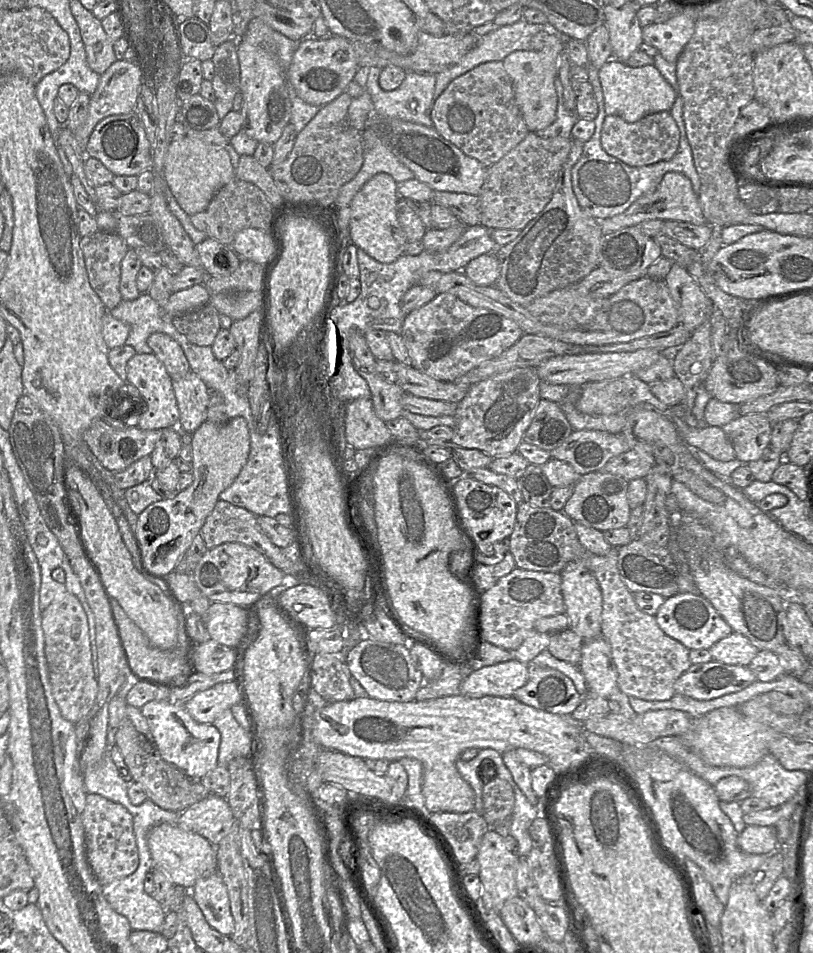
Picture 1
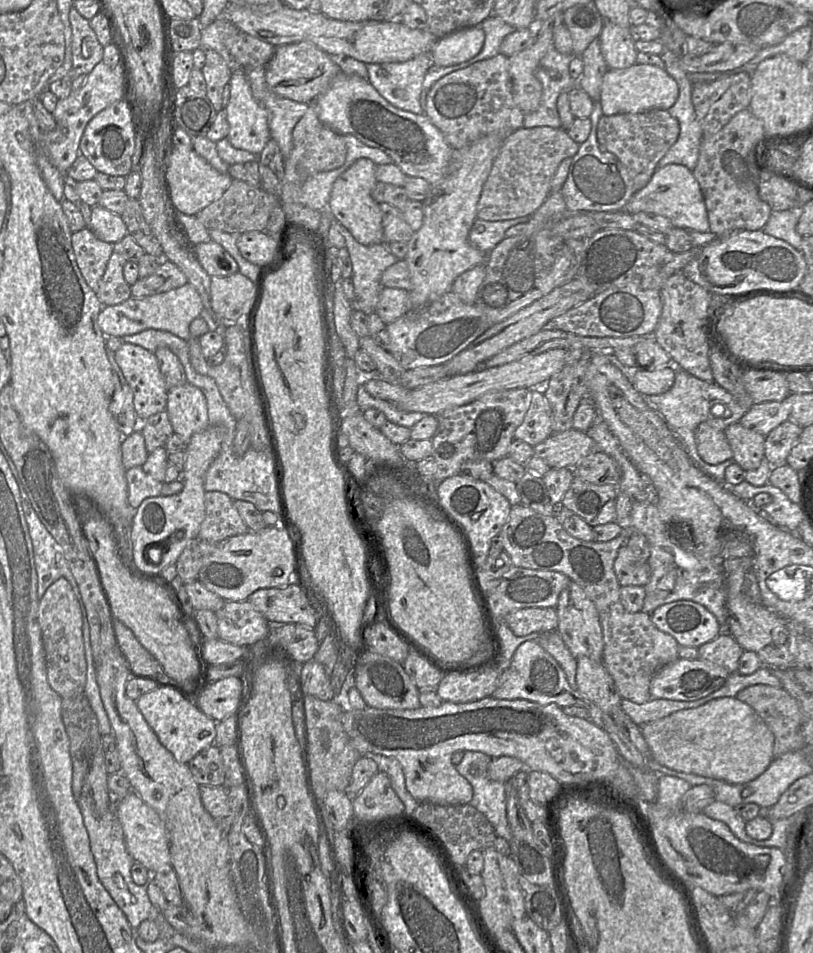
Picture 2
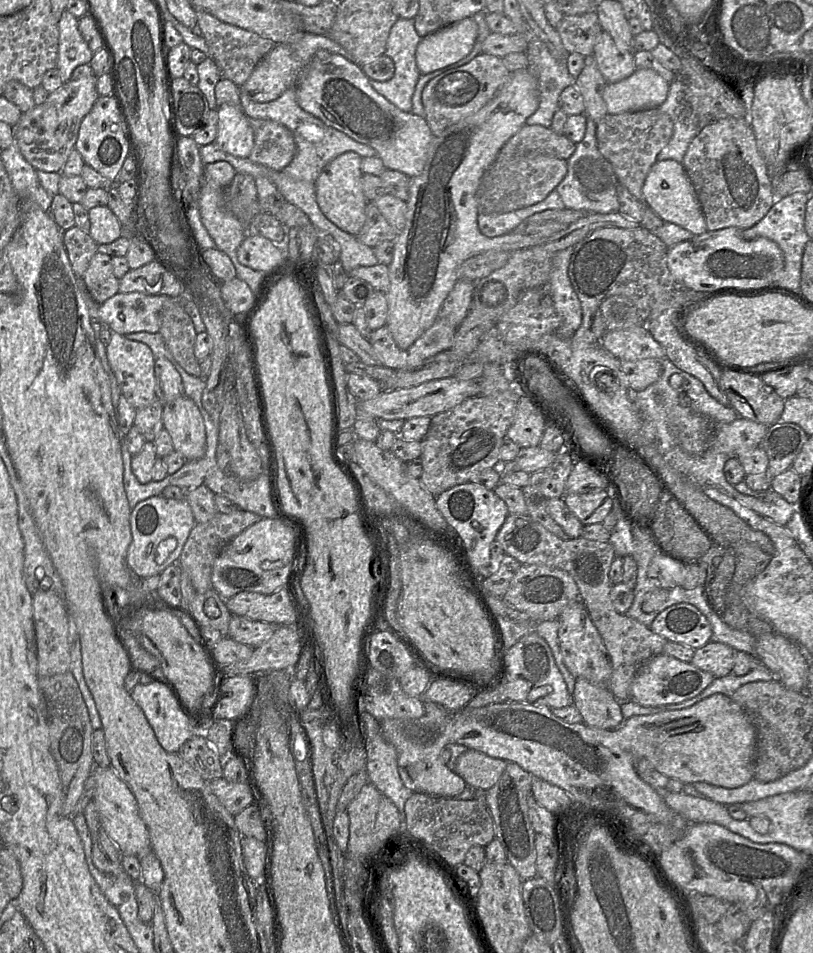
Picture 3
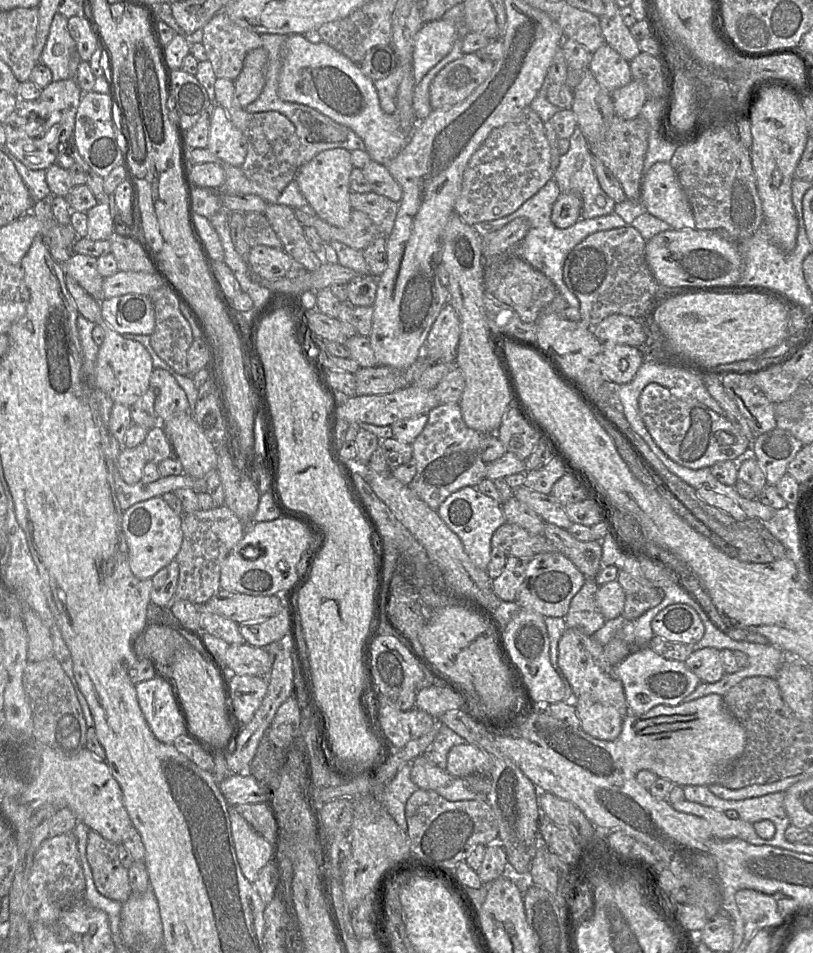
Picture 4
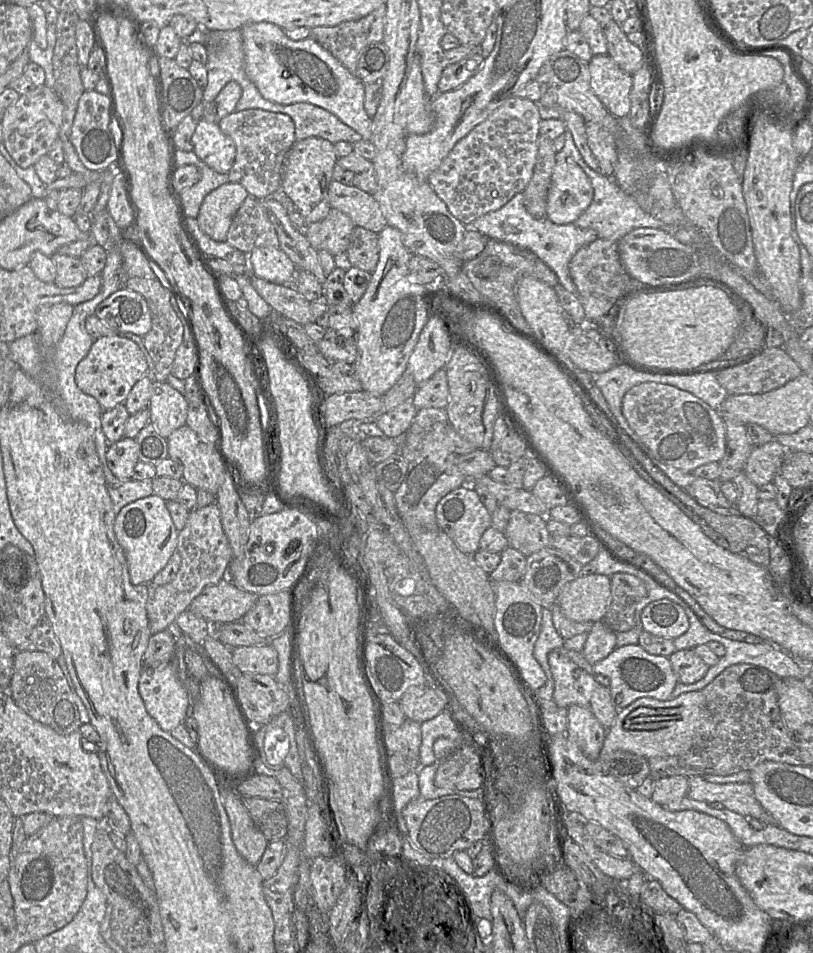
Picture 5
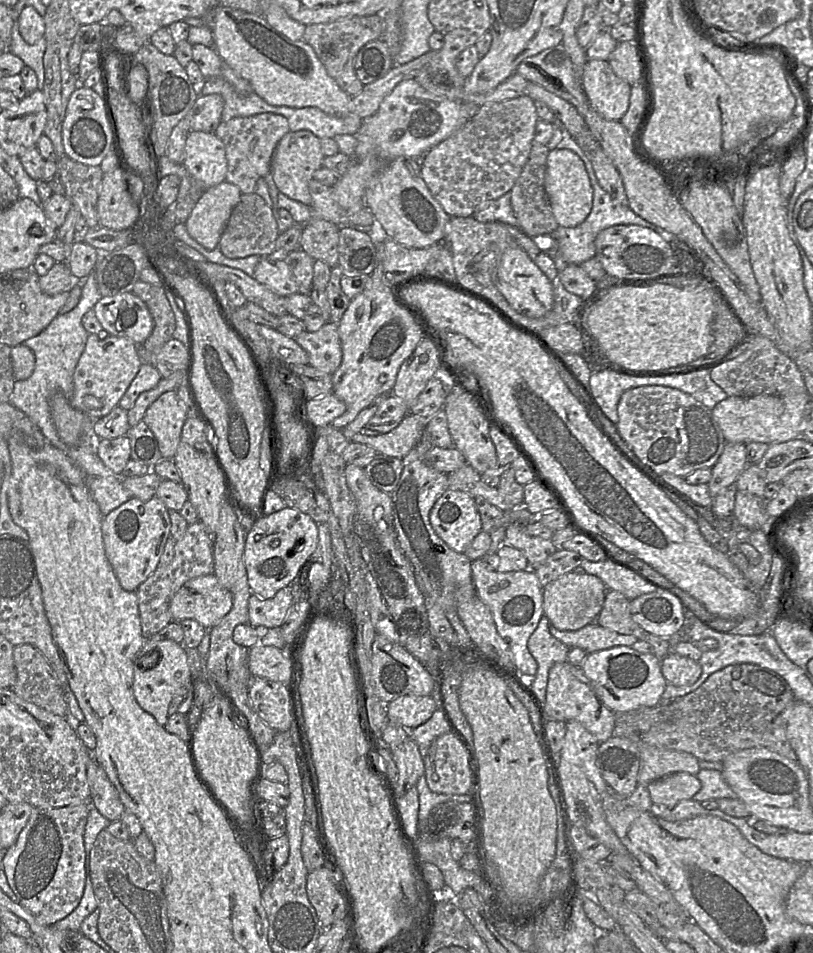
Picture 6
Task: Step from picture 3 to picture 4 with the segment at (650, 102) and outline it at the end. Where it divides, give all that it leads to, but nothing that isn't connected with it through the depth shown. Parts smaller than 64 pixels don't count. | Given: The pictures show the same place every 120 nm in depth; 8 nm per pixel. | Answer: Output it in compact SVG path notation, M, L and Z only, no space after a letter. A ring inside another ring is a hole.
M637 80L611 93L614 113L623 119L634 119L640 114L647 101L647 88Z

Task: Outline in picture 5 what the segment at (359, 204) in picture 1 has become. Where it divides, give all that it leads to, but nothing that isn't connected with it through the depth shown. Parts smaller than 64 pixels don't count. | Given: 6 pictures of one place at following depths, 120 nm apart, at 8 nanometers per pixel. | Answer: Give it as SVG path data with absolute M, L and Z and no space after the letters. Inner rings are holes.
M308 137L295 141L285 159L281 189L291 199L296 211L304 219L307 226L323 220L331 210L328 188L333 181L332 174L336 166L337 156L334 145L319 137Z

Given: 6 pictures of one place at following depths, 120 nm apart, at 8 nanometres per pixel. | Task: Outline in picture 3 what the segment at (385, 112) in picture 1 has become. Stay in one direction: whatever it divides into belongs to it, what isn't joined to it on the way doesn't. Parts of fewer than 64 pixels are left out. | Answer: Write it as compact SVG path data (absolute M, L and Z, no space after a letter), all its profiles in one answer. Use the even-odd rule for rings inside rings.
M399 18L390 31L384 54L394 62L395 71L393 77L387 81L370 79L370 84L375 91L403 112L412 111L412 95L421 75L416 64L416 48L421 41L421 37L418 35L414 24L414 19Z

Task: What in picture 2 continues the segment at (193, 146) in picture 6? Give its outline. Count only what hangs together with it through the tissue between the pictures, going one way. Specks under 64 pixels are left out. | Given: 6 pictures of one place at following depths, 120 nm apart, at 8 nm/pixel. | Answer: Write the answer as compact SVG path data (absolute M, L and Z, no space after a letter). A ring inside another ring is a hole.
M243 69L232 71L230 90L225 107L229 123L226 138L233 147L259 155L271 139L268 113L254 98Z

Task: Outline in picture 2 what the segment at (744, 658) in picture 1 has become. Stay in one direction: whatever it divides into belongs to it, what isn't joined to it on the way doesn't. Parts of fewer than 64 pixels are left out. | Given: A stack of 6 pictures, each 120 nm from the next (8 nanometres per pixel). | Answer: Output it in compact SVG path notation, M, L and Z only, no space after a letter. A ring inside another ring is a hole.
M720 633L714 640L700 646L698 651L700 660L714 663L733 674L738 672L744 649L731 634Z

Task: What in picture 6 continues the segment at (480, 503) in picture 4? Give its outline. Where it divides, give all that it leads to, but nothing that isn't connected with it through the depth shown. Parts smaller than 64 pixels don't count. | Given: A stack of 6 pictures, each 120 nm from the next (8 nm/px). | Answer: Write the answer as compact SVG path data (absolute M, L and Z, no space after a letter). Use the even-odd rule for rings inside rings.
M447 489L430 511L436 534L454 551L464 553L482 531L475 498L460 490Z

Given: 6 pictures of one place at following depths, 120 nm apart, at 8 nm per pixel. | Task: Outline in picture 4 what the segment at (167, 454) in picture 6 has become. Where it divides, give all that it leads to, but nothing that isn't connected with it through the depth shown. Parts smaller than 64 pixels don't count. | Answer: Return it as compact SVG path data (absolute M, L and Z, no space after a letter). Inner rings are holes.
M154 368L150 387L155 392L155 412L160 422L167 422L189 412L190 406L185 391L167 370Z

